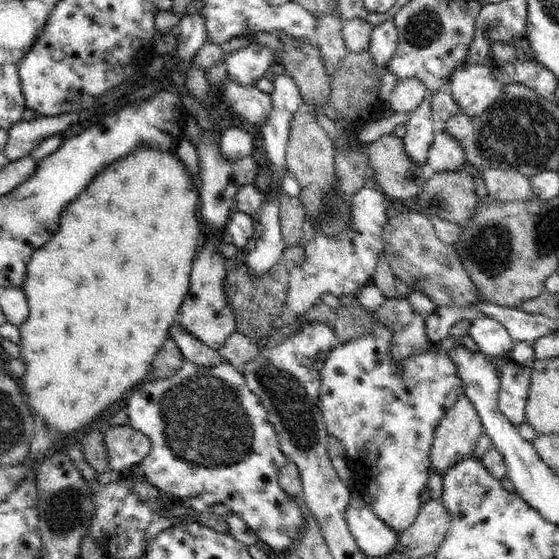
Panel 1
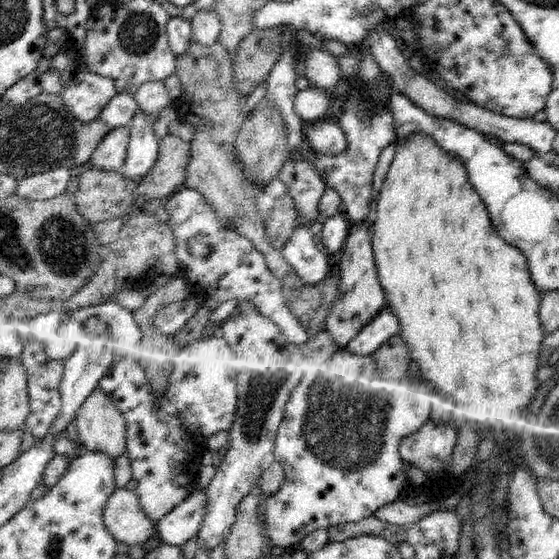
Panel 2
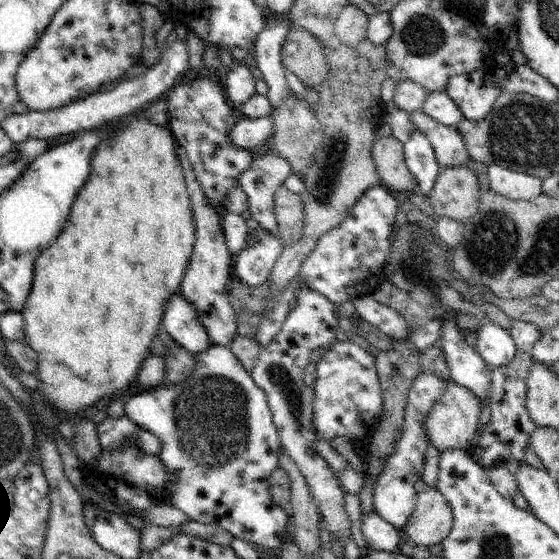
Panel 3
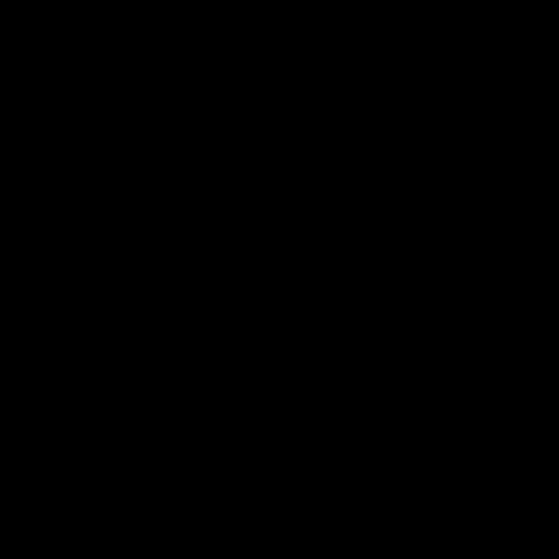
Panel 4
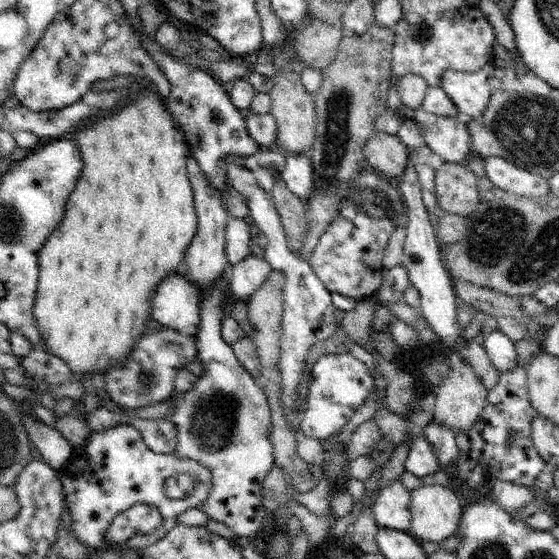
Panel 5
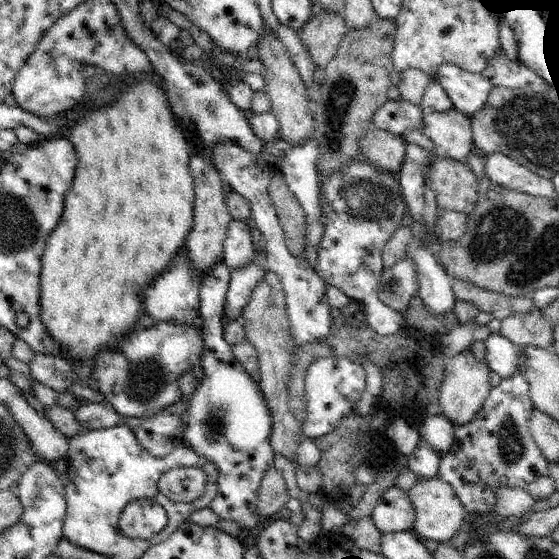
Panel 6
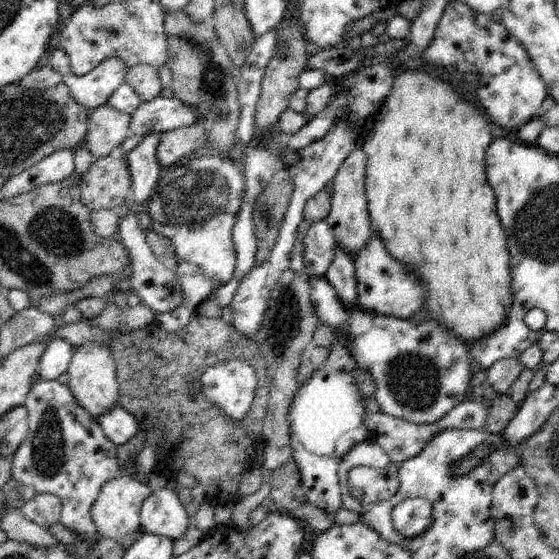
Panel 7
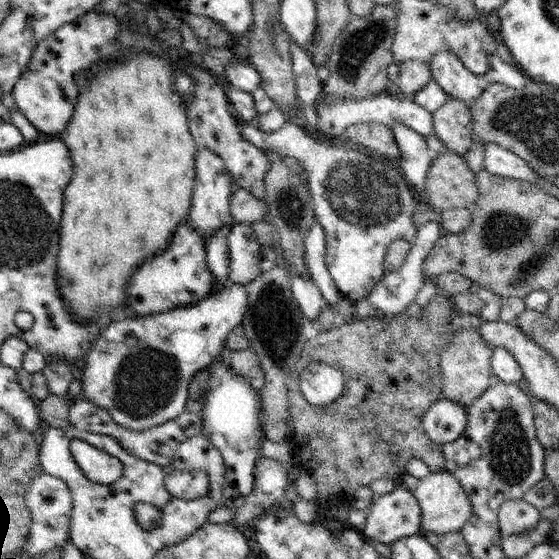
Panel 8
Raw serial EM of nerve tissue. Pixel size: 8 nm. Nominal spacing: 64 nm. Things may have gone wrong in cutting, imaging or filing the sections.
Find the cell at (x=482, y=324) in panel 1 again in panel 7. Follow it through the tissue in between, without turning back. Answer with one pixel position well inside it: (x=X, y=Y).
(x=57, y=355)

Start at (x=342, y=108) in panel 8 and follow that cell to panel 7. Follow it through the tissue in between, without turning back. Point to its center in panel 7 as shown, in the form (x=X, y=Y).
(x=158, y=116)

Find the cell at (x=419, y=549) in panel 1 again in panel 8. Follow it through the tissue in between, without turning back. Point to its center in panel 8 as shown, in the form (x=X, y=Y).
(x=445, y=509)

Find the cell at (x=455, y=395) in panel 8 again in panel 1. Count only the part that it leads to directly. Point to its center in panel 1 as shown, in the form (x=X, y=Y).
(x=458, y=431)

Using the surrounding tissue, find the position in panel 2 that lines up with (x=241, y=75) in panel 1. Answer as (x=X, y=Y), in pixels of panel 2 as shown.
(x=325, y=72)

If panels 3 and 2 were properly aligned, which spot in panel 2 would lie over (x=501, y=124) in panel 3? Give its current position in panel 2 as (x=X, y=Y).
(x=59, y=124)

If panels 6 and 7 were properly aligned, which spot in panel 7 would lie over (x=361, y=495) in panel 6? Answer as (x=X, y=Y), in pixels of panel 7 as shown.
(x=197, y=495)

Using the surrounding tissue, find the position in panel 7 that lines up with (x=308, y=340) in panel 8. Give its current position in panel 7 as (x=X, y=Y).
(x=250, y=340)

